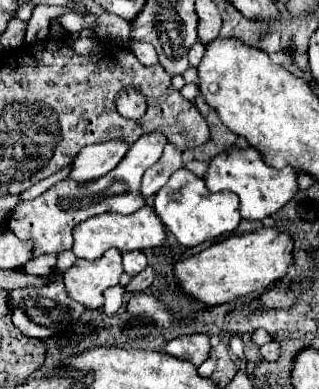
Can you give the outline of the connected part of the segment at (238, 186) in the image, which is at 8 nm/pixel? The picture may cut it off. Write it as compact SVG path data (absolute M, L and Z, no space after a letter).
M234 149L228 153L220 153L210 161L208 173L204 177L206 187L216 191L232 191L240 197L240 209L244 219L264 219L274 215L278 209L282 209L298 191L298 171L294 167L274 169L264 161L264 157L254 149Z

